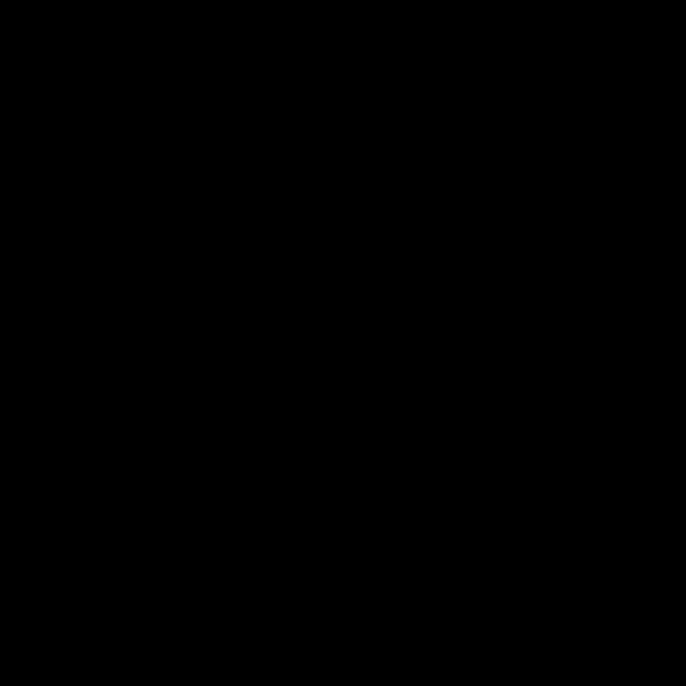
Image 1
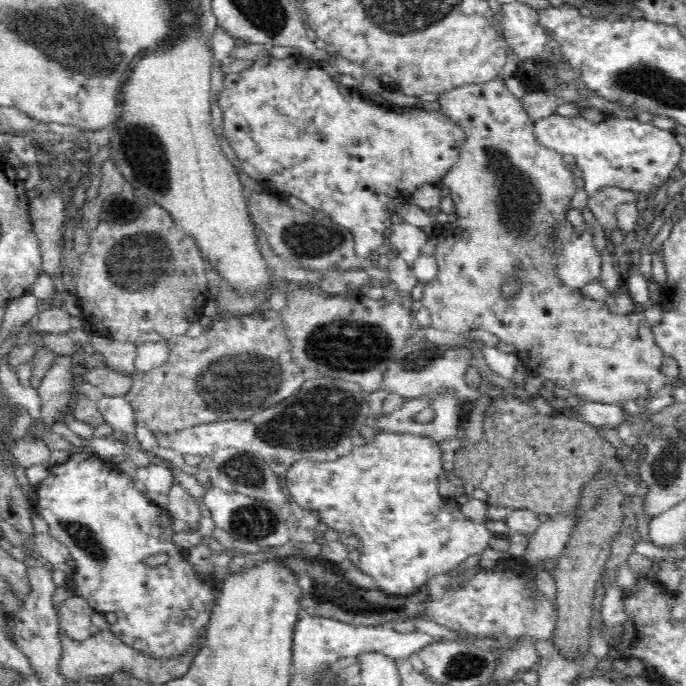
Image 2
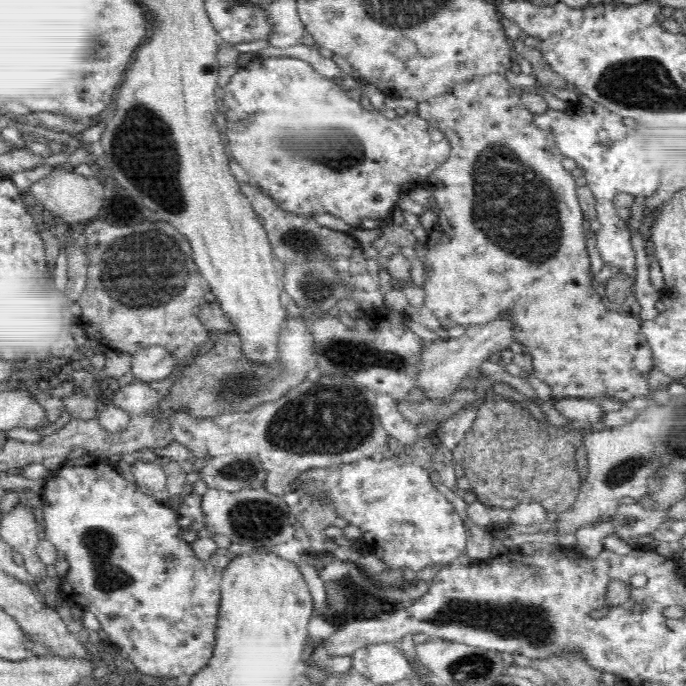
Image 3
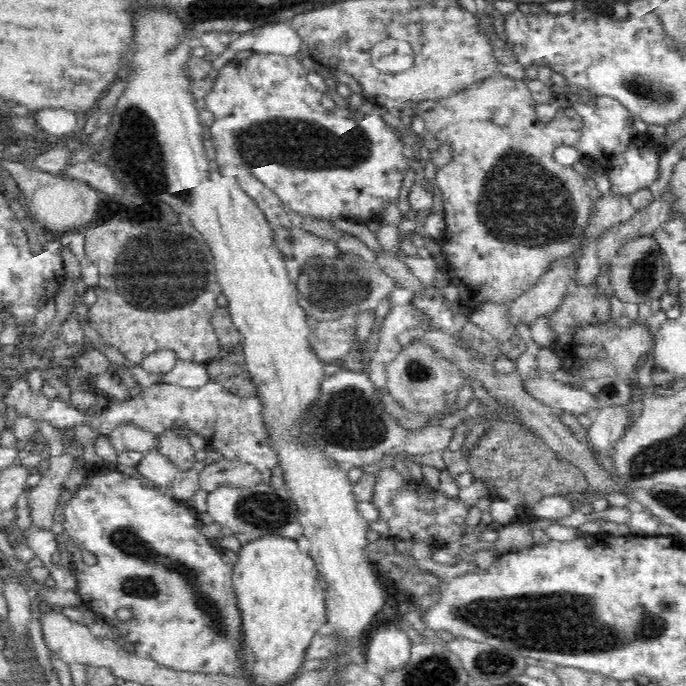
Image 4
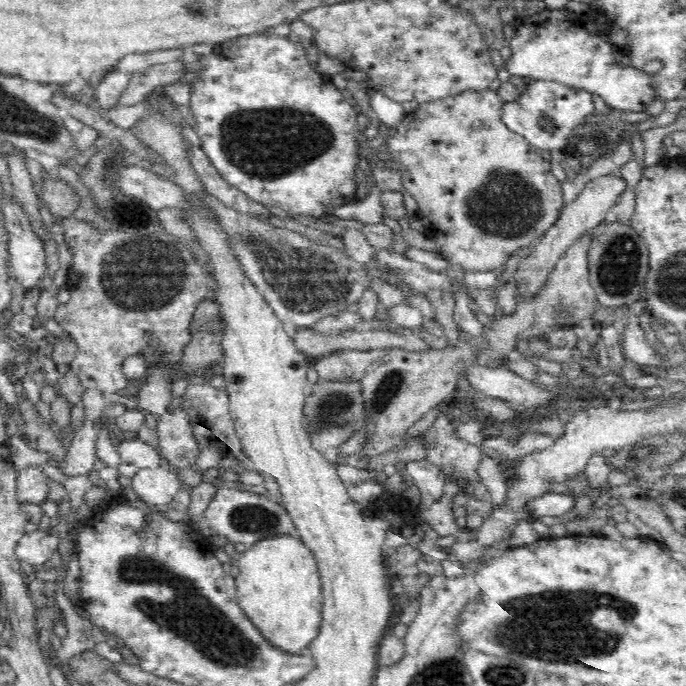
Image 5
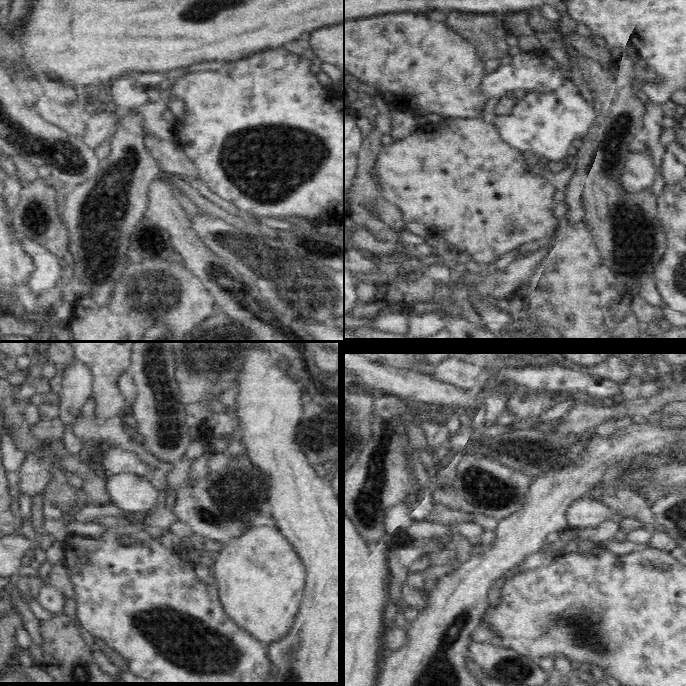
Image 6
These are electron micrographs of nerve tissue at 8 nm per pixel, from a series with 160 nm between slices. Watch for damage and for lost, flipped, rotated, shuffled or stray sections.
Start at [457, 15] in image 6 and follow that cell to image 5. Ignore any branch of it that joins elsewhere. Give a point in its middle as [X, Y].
[484, 9]

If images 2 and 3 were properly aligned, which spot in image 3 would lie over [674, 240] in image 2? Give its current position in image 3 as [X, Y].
[674, 240]

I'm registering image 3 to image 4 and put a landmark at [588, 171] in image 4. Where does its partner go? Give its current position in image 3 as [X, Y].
[576, 175]

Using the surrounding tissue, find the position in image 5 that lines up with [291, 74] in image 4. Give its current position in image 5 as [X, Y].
[292, 64]

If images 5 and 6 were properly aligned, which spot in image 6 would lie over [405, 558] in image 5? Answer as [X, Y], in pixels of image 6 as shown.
[402, 551]

